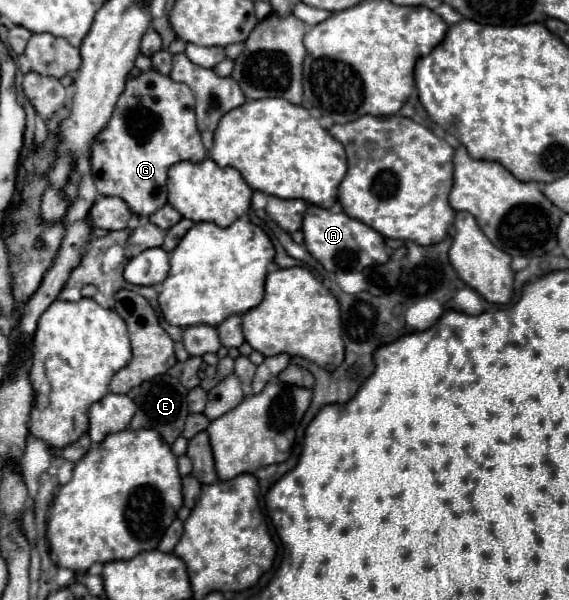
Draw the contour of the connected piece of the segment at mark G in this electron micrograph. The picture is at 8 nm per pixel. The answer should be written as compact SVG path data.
M148 70L126 82L110 122L92 144L90 170L100 194L118 196L134 216L150 218L168 202L168 168L182 160L198 164L204 158L206 148L196 128L192 92L156 70Z

